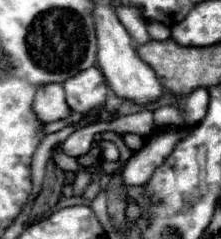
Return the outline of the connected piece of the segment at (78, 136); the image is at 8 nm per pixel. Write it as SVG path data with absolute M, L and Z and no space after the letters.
M95 123L95 125L87 125L87 127L81 127L77 131L73 131L67 141L63 143L63 151L71 157L79 157L79 155L85 155L89 149L91 149L91 143L93 143L93 135L95 133L101 133L101 131L109 131L113 129L115 123Z

